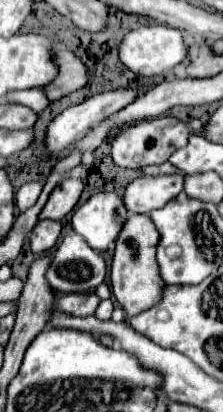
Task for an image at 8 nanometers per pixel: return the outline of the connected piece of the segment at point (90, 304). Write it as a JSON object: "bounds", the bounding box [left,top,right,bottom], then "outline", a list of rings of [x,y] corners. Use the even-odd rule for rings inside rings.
{"bounds":[56,293,100,317],"outline":[[[70,293],[58,299],[56,309],[70,315],[86,317],[86,315],[94,315],[98,303],[100,303],[100,297],[96,293]]]}

